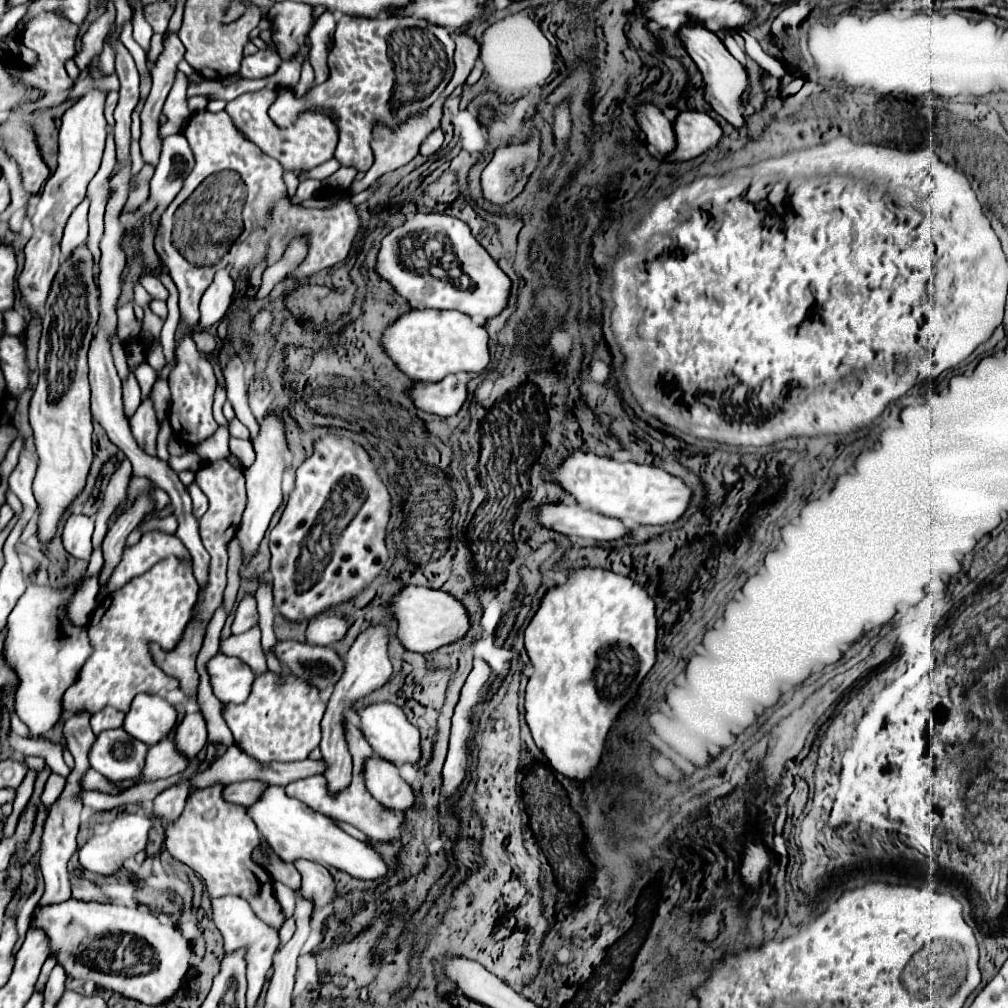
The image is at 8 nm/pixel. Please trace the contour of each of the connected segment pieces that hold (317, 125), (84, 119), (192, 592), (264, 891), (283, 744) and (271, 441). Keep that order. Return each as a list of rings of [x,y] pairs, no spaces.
[[[264,87],[258,93],[246,93],[236,97],[226,105],[226,113],[234,119],[236,127],[252,141],[256,143],[262,153],[274,157],[284,169],[288,171],[306,171],[312,167],[318,167],[320,163],[334,157],[334,145],[338,143],[338,129],[332,123],[330,117],[322,113],[304,113],[292,127],[280,129],[274,125],[274,121],[268,117],[268,107],[274,103],[276,91],[272,87]]]
[[[90,91],[84,97],[80,97],[62,117],[62,127],[60,127],[60,151],[58,151],[58,167],[50,175],[50,179],[44,185],[44,191],[38,199],[36,211],[32,213],[32,225],[34,225],[34,235],[26,243],[24,253],[26,253],[26,263],[24,269],[18,277],[18,289],[24,305],[28,307],[32,317],[42,315],[42,307],[46,303],[46,297],[50,293],[54,275],[60,267],[60,241],[64,233],[64,225],[74,211],[76,205],[82,203],[86,197],[86,187],[96,175],[100,161],[102,161],[102,151],[104,151],[104,141],[108,135],[108,123],[104,119],[104,99],[106,93],[102,91]]]
[[[166,557],[166,559],[158,561],[152,569],[148,569],[144,575],[130,579],[122,589],[104,597],[98,603],[98,607],[94,609],[90,623],[86,627],[90,645],[92,645],[92,655],[88,657],[88,661],[82,667],[80,681],[74,683],[64,693],[64,711],[76,713],[76,711],[86,709],[90,713],[96,713],[98,709],[102,709],[102,705],[110,705],[110,707],[126,713],[126,709],[130,707],[130,701],[138,693],[158,693],[162,689],[176,689],[178,681],[174,677],[168,677],[154,665],[148,643],[160,643],[160,647],[166,651],[176,647],[176,643],[182,639],[184,625],[192,617],[192,607],[196,603],[196,595],[198,595],[198,583],[192,575],[192,561],[178,559],[178,557]]]
[[[214,785],[186,799],[182,815],[166,831],[166,849],[174,859],[202,877],[210,897],[238,895],[250,903],[260,921],[280,929],[286,917],[282,905],[274,897],[274,881],[262,865],[252,861],[252,851],[260,845],[260,833],[254,829],[254,821],[246,817],[246,807],[222,799],[222,789],[222,785]]]
[[[266,671],[252,683],[246,703],[222,705],[222,717],[234,735],[234,743],[262,763],[270,761],[302,761],[320,741],[320,721],[326,705],[320,703],[318,689],[304,679],[282,671]]]
[[[270,415],[260,421],[260,435],[254,439],[254,451],[256,451],[256,461],[252,467],[248,467],[244,471],[246,507],[242,511],[242,519],[236,529],[236,539],[242,549],[242,565],[246,565],[256,555],[256,549],[268,529],[268,523],[270,523],[274,511],[278,509],[278,505],[282,503],[282,475],[288,467],[288,461],[286,461],[288,447],[286,447],[286,439],[284,439],[282,419],[278,415]]]

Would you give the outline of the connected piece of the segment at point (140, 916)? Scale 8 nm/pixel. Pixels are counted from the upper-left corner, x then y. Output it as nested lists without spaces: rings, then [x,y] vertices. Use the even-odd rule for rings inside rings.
[[[70,897],[68,901],[54,905],[36,905],[30,927],[42,929],[50,939],[48,957],[56,957],[56,963],[64,967],[66,977],[94,981],[98,989],[112,989],[124,997],[142,1001],[146,1005],[160,1005],[174,997],[182,987],[182,981],[190,967],[190,943],[180,935],[174,925],[162,925],[150,913],[142,913],[136,907],[124,907],[114,903],[80,901]]]

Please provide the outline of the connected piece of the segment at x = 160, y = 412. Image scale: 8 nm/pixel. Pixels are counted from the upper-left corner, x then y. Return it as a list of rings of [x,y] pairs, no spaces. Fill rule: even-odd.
[[[156,377],[156,383],[152,385],[152,391],[150,391],[150,401],[154,405],[158,423],[162,425],[162,421],[168,417],[168,407],[170,407],[170,389],[166,379]]]

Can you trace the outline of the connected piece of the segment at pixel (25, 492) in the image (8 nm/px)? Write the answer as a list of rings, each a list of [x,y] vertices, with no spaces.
[[[20,456],[20,461],[16,465],[16,469],[12,471],[8,483],[10,489],[14,489],[14,493],[18,495],[18,499],[22,501],[24,507],[34,507],[34,495],[30,493],[30,481],[34,479],[34,469],[37,469],[37,462],[30,461],[26,456]]]

